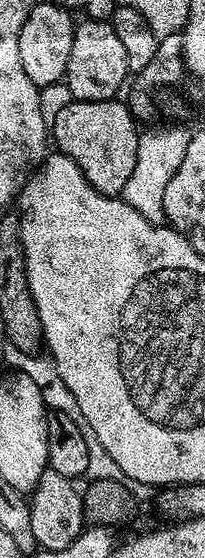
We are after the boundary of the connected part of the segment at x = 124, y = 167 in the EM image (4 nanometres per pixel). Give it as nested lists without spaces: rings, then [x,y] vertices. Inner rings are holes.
[[[74,100],[68,101],[68,106],[63,106],[59,111],[56,112],[55,118],[53,114],[53,142],[55,142],[62,153],[68,154],[71,159],[77,163],[83,169],[83,175],[89,180],[89,184],[97,192],[108,196],[119,196],[122,195],[125,184],[129,184],[129,176],[133,176],[133,168],[137,164],[137,148],[139,147],[139,136],[141,133],[140,127],[137,125],[137,119],[134,114],[131,113],[131,107],[126,101],[119,102],[120,100],[108,100],[106,102],[76,102]]]

